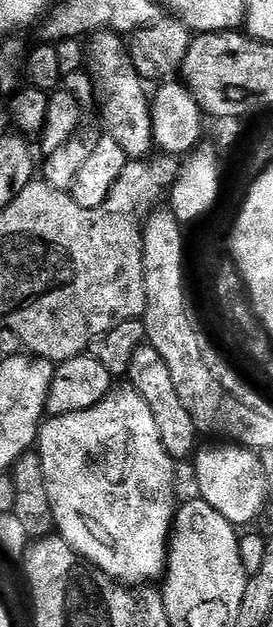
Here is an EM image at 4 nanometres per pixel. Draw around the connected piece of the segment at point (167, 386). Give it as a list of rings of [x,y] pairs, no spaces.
[[[145,345],[134,353],[134,361],[130,363],[130,369],[126,376],[127,382],[150,405],[150,413],[154,413],[154,422],[158,425],[158,437],[162,437],[162,445],[166,445],[166,453],[177,461],[183,459],[191,460],[198,451],[196,439],[198,432],[194,425],[194,417],[182,405],[182,397],[178,397],[178,388],[174,386],[174,381],[170,374],[170,369],[163,359],[162,353],[150,345]]]

